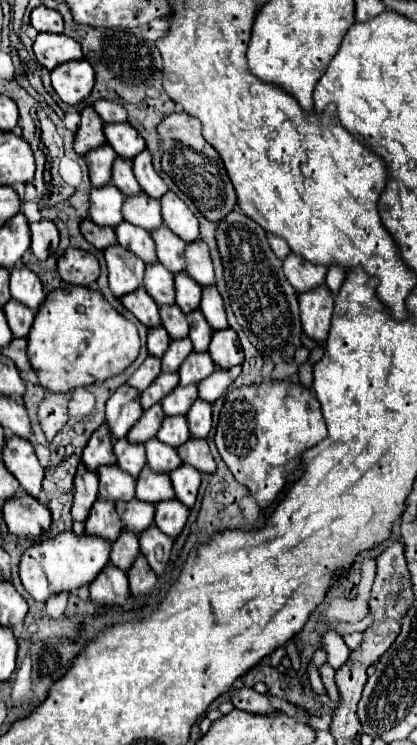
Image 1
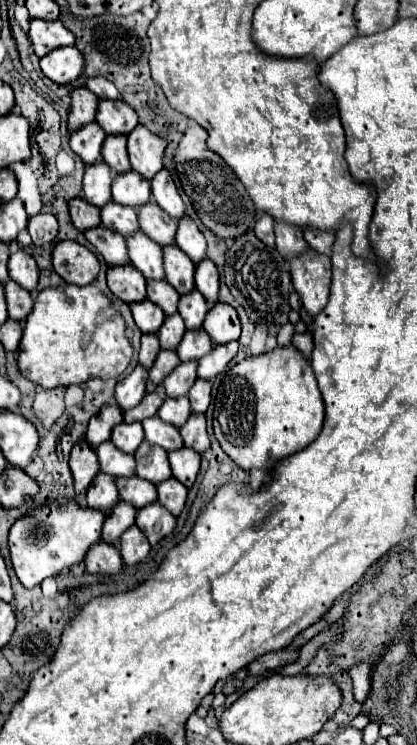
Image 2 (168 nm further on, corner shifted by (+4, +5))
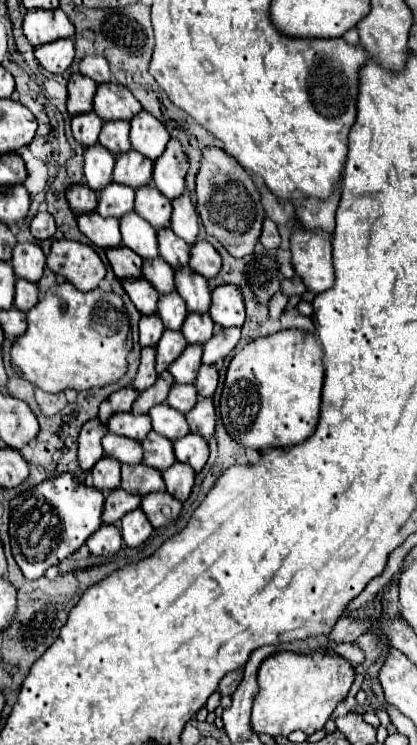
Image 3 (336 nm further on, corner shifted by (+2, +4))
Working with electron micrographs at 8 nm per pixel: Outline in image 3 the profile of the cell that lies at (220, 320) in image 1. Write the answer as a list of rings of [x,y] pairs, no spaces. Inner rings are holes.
[[[198,240],[194,242],[194,246],[190,246],[190,262],[188,266],[202,274],[204,278],[214,278],[220,268],[222,268],[222,260],[220,254],[214,250],[214,246],[206,240]]]

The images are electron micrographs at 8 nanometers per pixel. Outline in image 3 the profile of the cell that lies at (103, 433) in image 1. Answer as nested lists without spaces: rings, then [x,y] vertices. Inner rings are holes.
[[[126,386],[126,388],[116,390],[114,394],[110,394],[110,398],[106,398],[106,400],[102,402],[98,418],[102,418],[102,422],[106,424],[112,414],[130,410],[130,408],[132,408],[132,402],[134,402],[136,398],[138,398],[138,390],[134,390],[132,386]]]

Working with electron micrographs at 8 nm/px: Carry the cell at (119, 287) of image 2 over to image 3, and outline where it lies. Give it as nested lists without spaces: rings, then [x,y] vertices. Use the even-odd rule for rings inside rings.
[[[116,246],[114,250],[106,250],[106,256],[118,278],[142,274],[142,258],[138,258],[138,254],[134,254],[130,248]]]

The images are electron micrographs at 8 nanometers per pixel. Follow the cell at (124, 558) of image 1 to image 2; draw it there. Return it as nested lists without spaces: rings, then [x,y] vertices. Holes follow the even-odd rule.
[[[120,501],[116,505],[116,509],[112,509],[112,513],[104,521],[102,541],[116,545],[118,539],[122,537],[122,533],[134,525],[134,519],[136,519],[136,509],[132,505],[126,505],[124,501]]]

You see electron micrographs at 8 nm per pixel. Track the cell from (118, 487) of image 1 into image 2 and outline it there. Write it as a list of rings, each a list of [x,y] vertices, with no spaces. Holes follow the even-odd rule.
[[[112,441],[102,443],[98,449],[98,463],[100,463],[100,471],[118,479],[118,477],[132,477],[136,471],[136,461],[134,457],[122,453],[120,449],[116,449],[116,445],[112,445]]]

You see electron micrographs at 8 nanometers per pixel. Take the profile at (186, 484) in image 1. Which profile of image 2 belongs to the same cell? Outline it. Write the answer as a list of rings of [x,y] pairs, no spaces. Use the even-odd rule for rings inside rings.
[[[178,449],[178,451],[172,451],[168,453],[168,461],[170,461],[170,469],[172,469],[172,475],[184,483],[184,487],[192,487],[194,481],[196,481],[196,475],[198,475],[198,469],[200,469],[200,455],[192,449]]]

